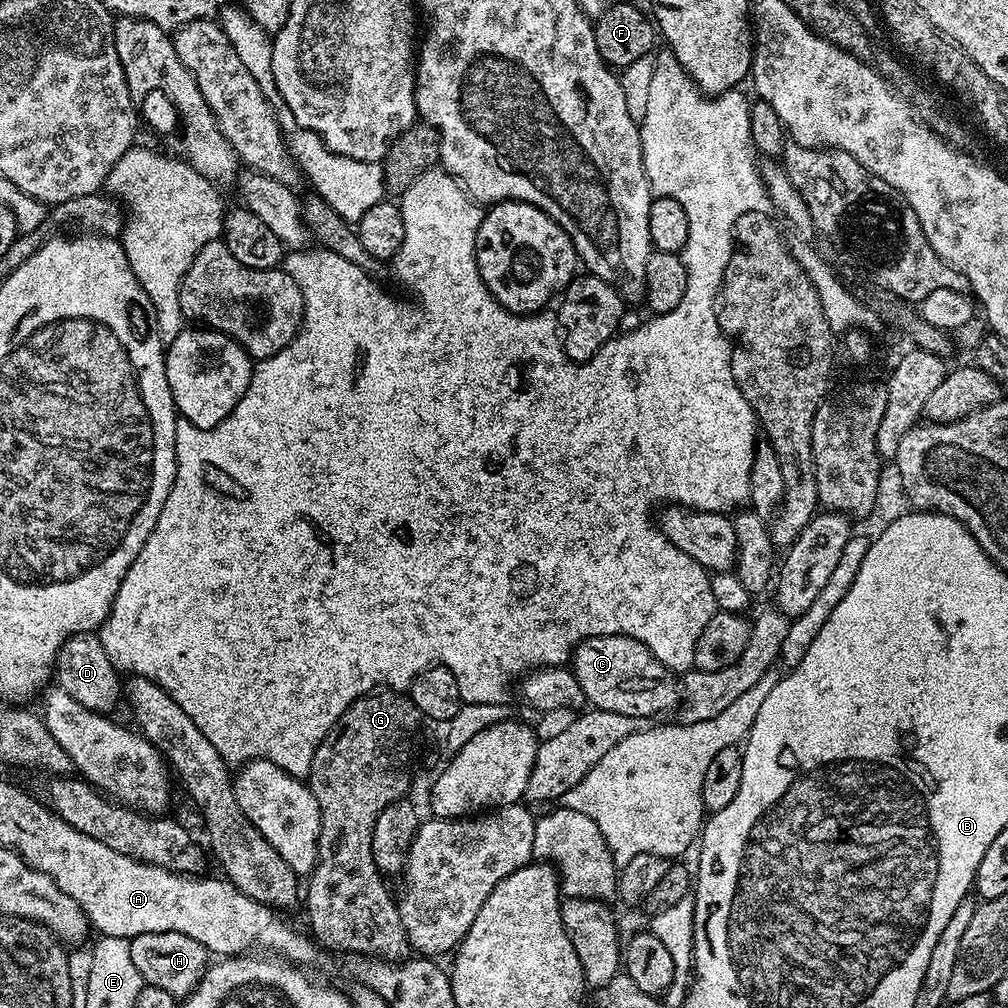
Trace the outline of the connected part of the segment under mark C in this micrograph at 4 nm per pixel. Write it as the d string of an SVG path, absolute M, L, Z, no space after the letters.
M591 636L576 646L570 667L593 709L614 711L647 718L677 707L682 699L682 684L642 642L629 636Z

